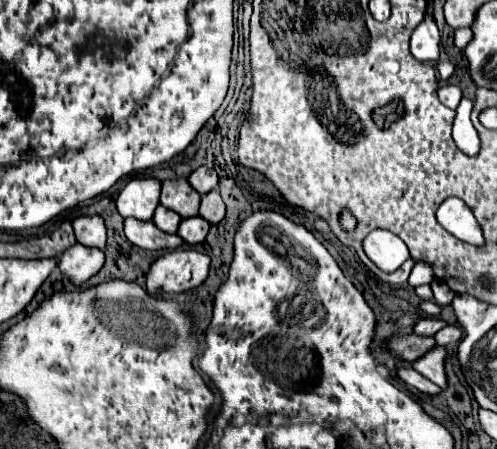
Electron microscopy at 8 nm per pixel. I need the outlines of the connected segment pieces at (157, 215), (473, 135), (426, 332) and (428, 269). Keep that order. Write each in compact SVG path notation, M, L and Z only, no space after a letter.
M158 206L156 212L154 212L154 224L156 224L160 230L168 232L168 234L176 234L180 222L182 222L182 218L180 218L178 212L174 212L174 210L168 210L168 208Z
M462 98L458 108L456 108L456 118L454 118L454 142L456 146L468 154L468 156L476 156L480 154L480 136L470 120L470 110L472 110L474 102L468 98Z
M424 316L424 318L420 318L420 320L416 322L414 332L416 332L416 334L422 334L422 336L434 336L434 334L436 334L440 328L444 328L444 326L446 326L444 320Z
M418 260L410 272L410 278L408 278L408 284L410 286L420 286L420 284L430 284L434 280L434 270L430 264Z

